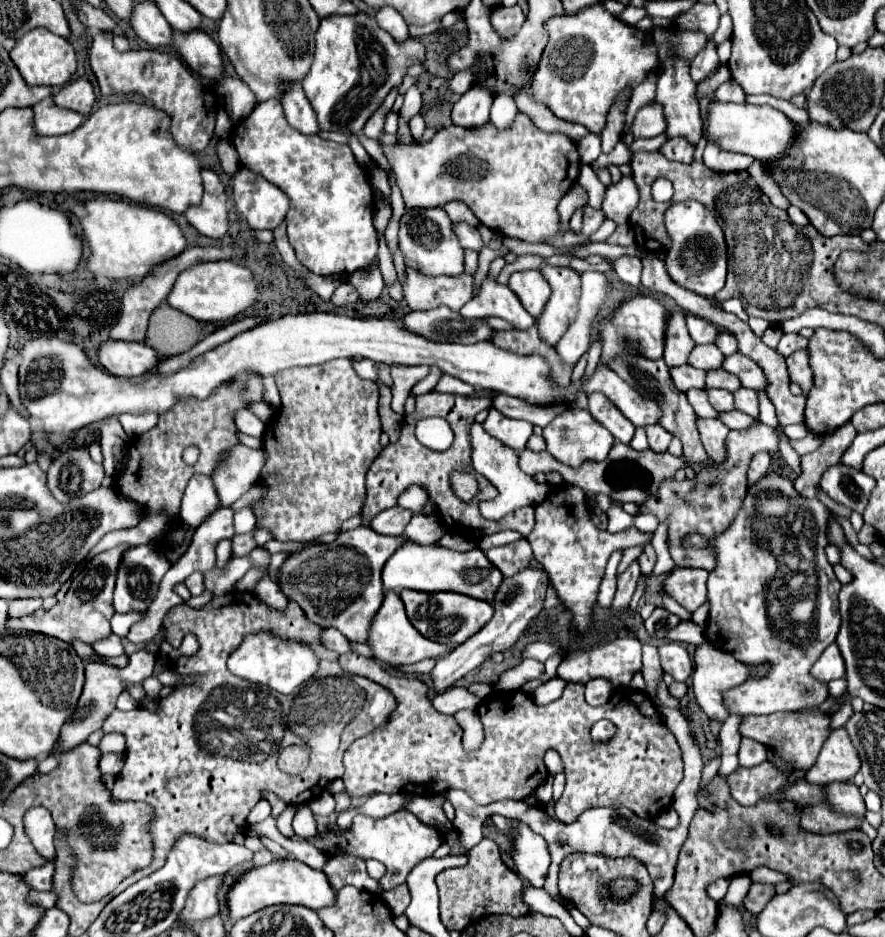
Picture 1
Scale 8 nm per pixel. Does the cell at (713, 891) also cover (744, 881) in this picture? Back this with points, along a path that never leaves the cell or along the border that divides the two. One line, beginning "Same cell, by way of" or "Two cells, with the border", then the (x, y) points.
Two cells, with the border (719, 903), (719, 901), (722, 900), (722, 898), (726, 895), (726, 892), (728, 891), (731, 876)

